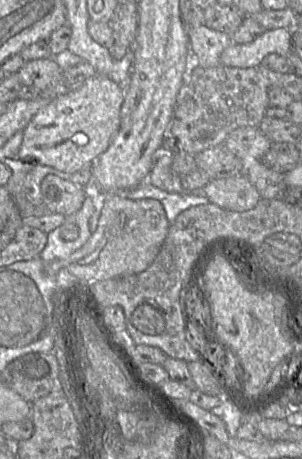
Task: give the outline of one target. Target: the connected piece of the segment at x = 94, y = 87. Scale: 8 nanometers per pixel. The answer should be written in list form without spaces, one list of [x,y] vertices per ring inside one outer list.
[[[97,74],[80,86],[51,98],[23,129],[19,155],[66,173],[89,167],[107,150],[120,127],[125,89],[108,76]]]

